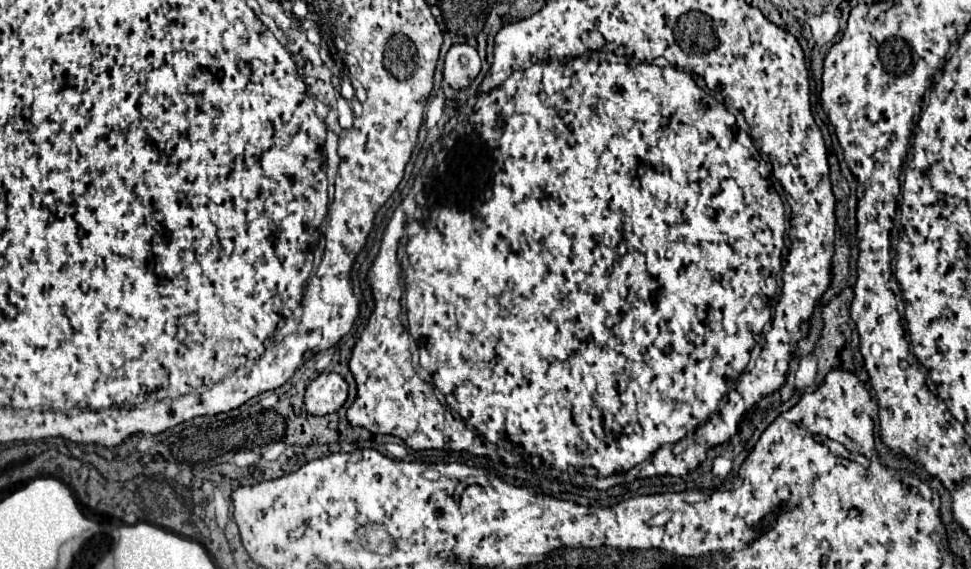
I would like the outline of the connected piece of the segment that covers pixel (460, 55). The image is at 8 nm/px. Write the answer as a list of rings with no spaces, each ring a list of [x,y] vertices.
[[[453,45],[445,57],[445,67],[443,67],[443,79],[449,87],[461,91],[475,81],[475,77],[481,71],[481,59],[477,51],[469,45]]]

